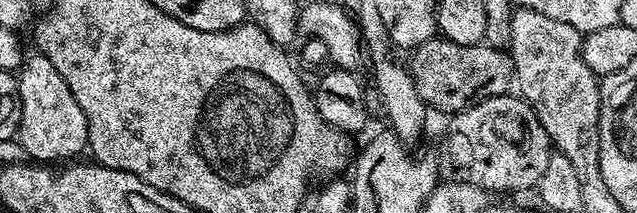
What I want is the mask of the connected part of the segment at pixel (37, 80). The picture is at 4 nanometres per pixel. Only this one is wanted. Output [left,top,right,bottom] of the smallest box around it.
[16,54,88,162]

